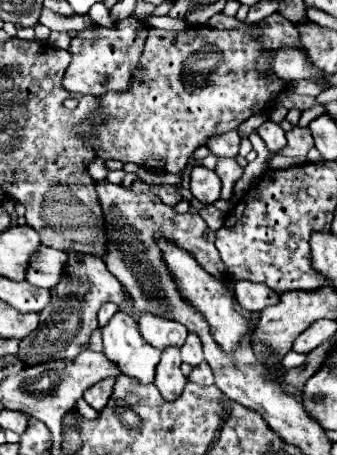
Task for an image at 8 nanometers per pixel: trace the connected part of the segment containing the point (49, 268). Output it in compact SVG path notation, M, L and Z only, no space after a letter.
M40 247L38 257L32 259L28 273L26 273L26 281L36 285L36 287L56 287L60 283L60 277L66 271L66 257L64 251L56 251L50 247Z

